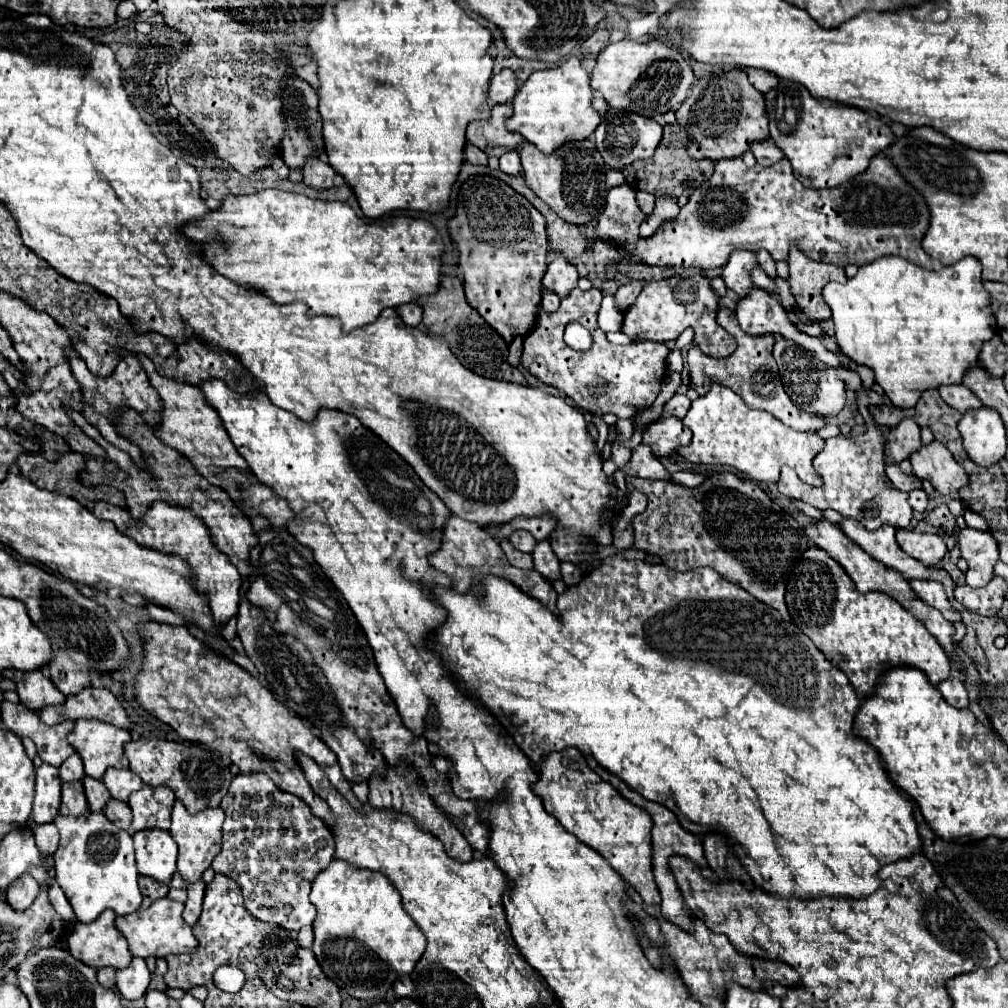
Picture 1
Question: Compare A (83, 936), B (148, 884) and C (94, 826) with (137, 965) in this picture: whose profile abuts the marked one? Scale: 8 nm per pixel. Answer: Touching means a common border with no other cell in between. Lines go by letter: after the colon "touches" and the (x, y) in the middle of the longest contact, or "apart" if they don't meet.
A: touches (125, 966)
B: apart
C: apart

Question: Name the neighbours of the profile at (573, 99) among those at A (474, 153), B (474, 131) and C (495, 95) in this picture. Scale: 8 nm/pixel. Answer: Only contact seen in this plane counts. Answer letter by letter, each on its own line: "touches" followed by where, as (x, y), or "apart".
A: apart
B: touches (511, 130)
C: touches (515, 94)

